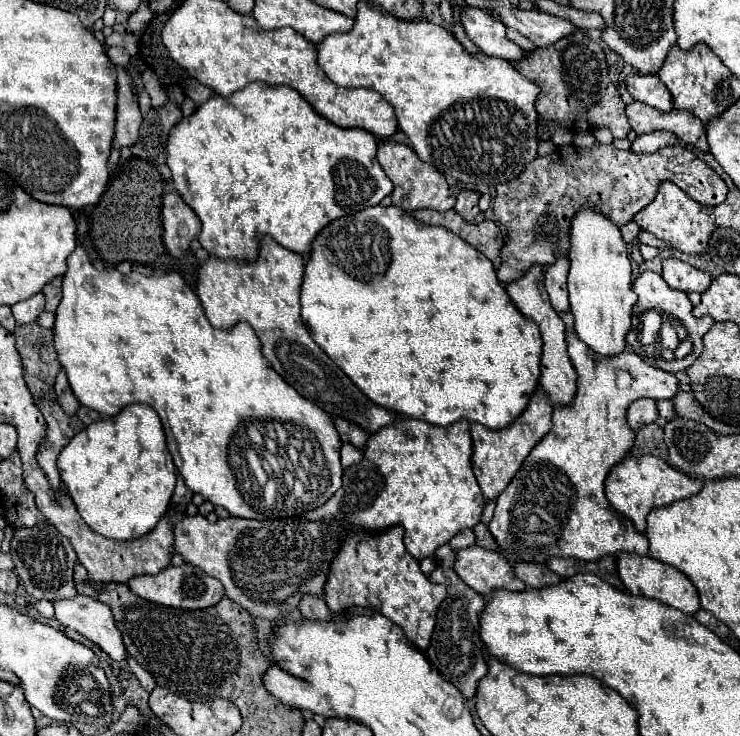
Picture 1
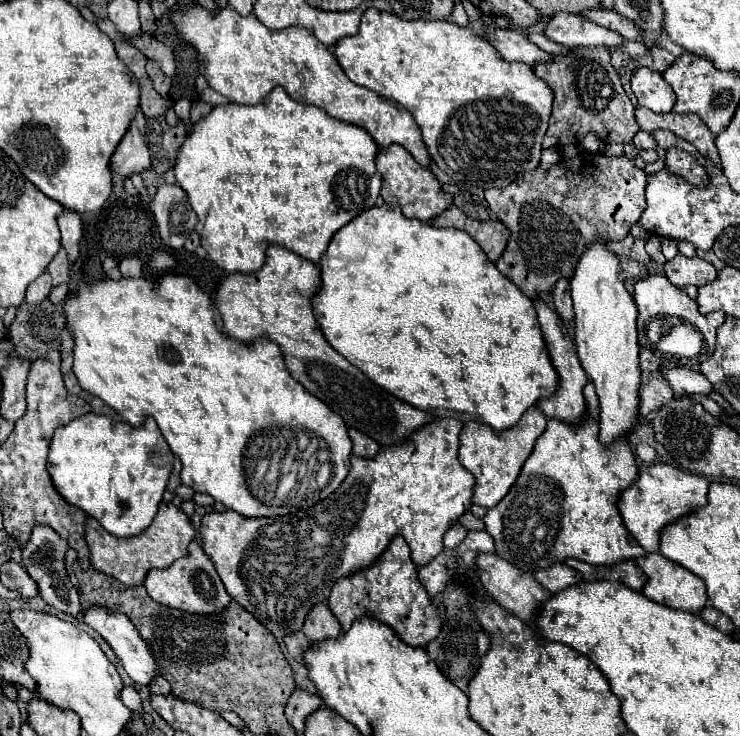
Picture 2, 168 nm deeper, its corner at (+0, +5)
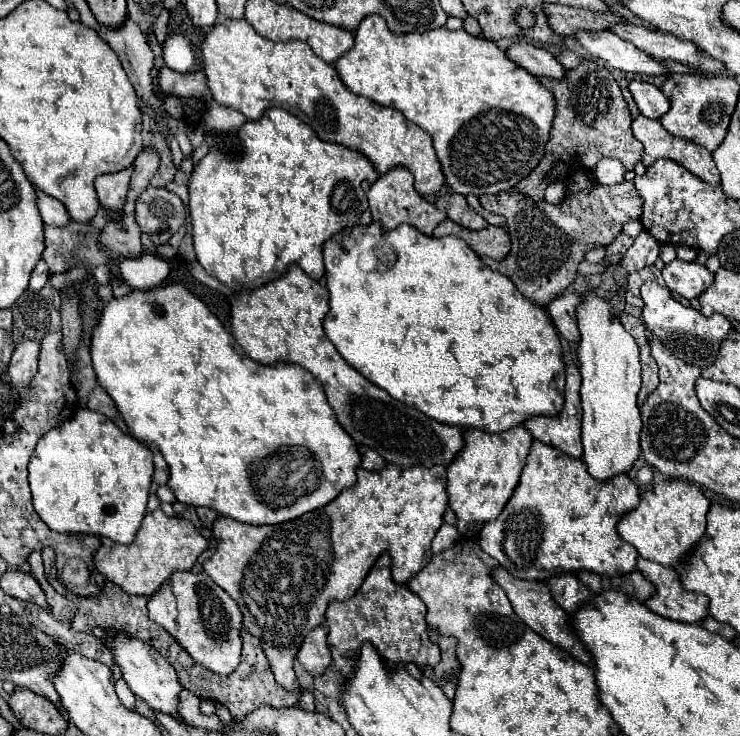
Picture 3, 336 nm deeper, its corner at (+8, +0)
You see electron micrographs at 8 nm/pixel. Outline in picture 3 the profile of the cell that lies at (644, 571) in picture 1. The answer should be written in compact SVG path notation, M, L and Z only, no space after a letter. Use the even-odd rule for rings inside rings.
M640 558L638 570L656 586L656 594L646 600L646 606L652 612L688 624L698 624L708 616L708 598L684 590L680 574L674 568Z

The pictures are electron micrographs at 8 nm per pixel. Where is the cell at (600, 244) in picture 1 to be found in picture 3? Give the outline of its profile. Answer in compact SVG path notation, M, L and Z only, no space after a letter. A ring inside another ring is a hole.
M594 292L582 294L584 302L578 308L578 328L582 340L578 342L578 360L580 360L580 374L582 374L582 444L584 456L582 462L586 464L592 478L604 482L618 474L628 474L634 462L640 458L640 410L636 406L636 396L640 390L640 360L638 360L638 344L636 340L622 328L622 324L614 318L610 304L596 296Z

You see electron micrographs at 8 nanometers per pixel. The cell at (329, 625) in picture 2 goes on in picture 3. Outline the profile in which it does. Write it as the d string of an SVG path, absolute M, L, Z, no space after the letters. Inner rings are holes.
M324 626L314 628L302 642L298 652L298 662L304 666L304 670L312 676L322 676L326 668L330 666L330 650L326 644L328 630Z

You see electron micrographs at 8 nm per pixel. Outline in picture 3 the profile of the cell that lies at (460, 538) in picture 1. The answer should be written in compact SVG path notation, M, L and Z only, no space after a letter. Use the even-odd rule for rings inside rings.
M442 524L440 530L436 532L434 540L432 540L432 552L438 554L442 550L448 550L448 548L454 546L456 540L458 540L458 530L454 526L450 526L450 524Z

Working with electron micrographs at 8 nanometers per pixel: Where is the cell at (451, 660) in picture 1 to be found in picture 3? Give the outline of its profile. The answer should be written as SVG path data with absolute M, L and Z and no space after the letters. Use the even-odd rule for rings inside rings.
M430 632L432 642L440 644L442 650L442 660L432 668L426 666L422 672L438 686L442 688L442 692L454 700L454 690L456 690L456 682L458 682L458 658L456 658L456 640L454 638L438 638L434 632Z

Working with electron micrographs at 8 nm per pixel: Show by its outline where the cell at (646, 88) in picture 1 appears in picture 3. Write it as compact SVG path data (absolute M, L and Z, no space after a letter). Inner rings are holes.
M632 80L628 84L628 90L632 92L640 114L646 116L646 118L660 120L670 110L668 98L654 84L648 84L648 82L642 82L642 80Z

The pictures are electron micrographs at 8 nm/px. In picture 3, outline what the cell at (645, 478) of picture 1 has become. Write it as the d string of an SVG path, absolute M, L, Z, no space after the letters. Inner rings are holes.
M668 480L654 484L652 490L640 496L640 506L620 520L618 532L638 550L642 558L664 566L680 566L696 548L698 540L706 534L708 510L710 500L698 486L684 480Z

